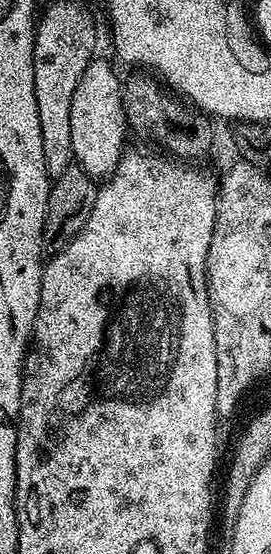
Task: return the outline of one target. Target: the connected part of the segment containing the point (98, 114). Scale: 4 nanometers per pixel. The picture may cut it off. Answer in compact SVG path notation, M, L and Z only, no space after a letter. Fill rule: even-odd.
M93 58L89 62L78 81L78 86L70 105L70 127L73 157L75 163L80 165L80 169L87 176L93 178L107 178L111 176L112 171L118 166L120 157L126 151L124 136L127 137L129 135L128 119L124 113L124 90L121 77L116 77L115 70L106 61L100 60L100 58Z

